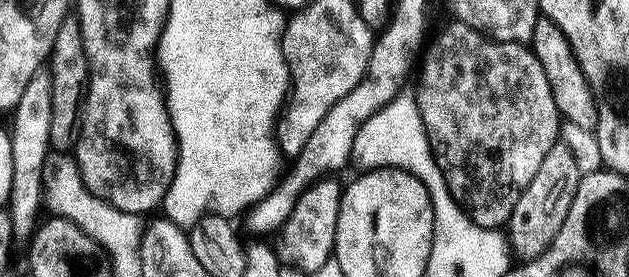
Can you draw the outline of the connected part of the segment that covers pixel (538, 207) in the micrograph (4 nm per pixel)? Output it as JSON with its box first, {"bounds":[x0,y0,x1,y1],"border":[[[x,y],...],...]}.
{"bounds":[505,141,580,261],"border":[[[556,141],[553,149],[545,153],[545,161],[541,161],[533,181],[521,193],[521,201],[513,209],[511,219],[505,228],[505,238],[509,244],[509,251],[516,260],[526,261],[535,259],[549,248],[549,243],[557,236],[557,229],[565,222],[566,214],[577,193],[580,173],[577,161],[561,141]]]}

